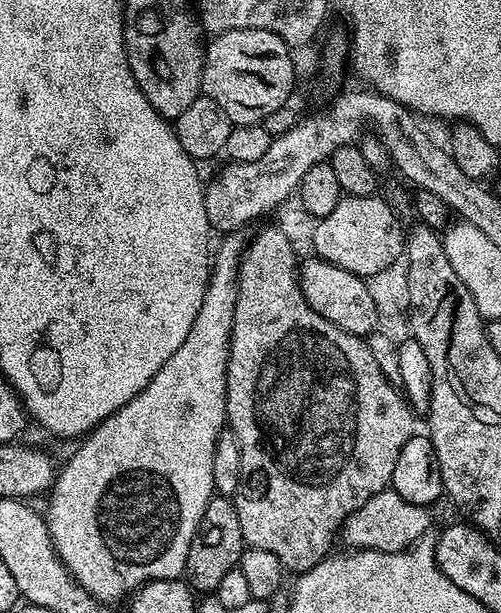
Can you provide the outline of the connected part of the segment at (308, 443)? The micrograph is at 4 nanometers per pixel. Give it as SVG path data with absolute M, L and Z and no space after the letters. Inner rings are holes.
M268 226L257 232L244 247L244 257L240 259L240 275L238 276L238 296L234 308L234 328L230 340L230 356L228 357L228 417L227 425L230 433L238 440L238 448L242 452L242 476L240 487L236 489L234 501L238 508L238 520L242 524L242 536L251 548L262 548L262 552L270 552L278 556L285 571L299 576L314 568L322 559L333 553L332 541L337 541L344 522L370 496L378 496L378 492L389 489L394 476L394 463L398 461L398 452L402 452L402 444L410 440L414 433L412 427L414 411L405 401L404 395L391 380L378 368L378 360L370 352L367 341L350 332L342 332L338 324L330 324L326 316L318 316L300 291L300 275L296 250L284 230L276 226Z

